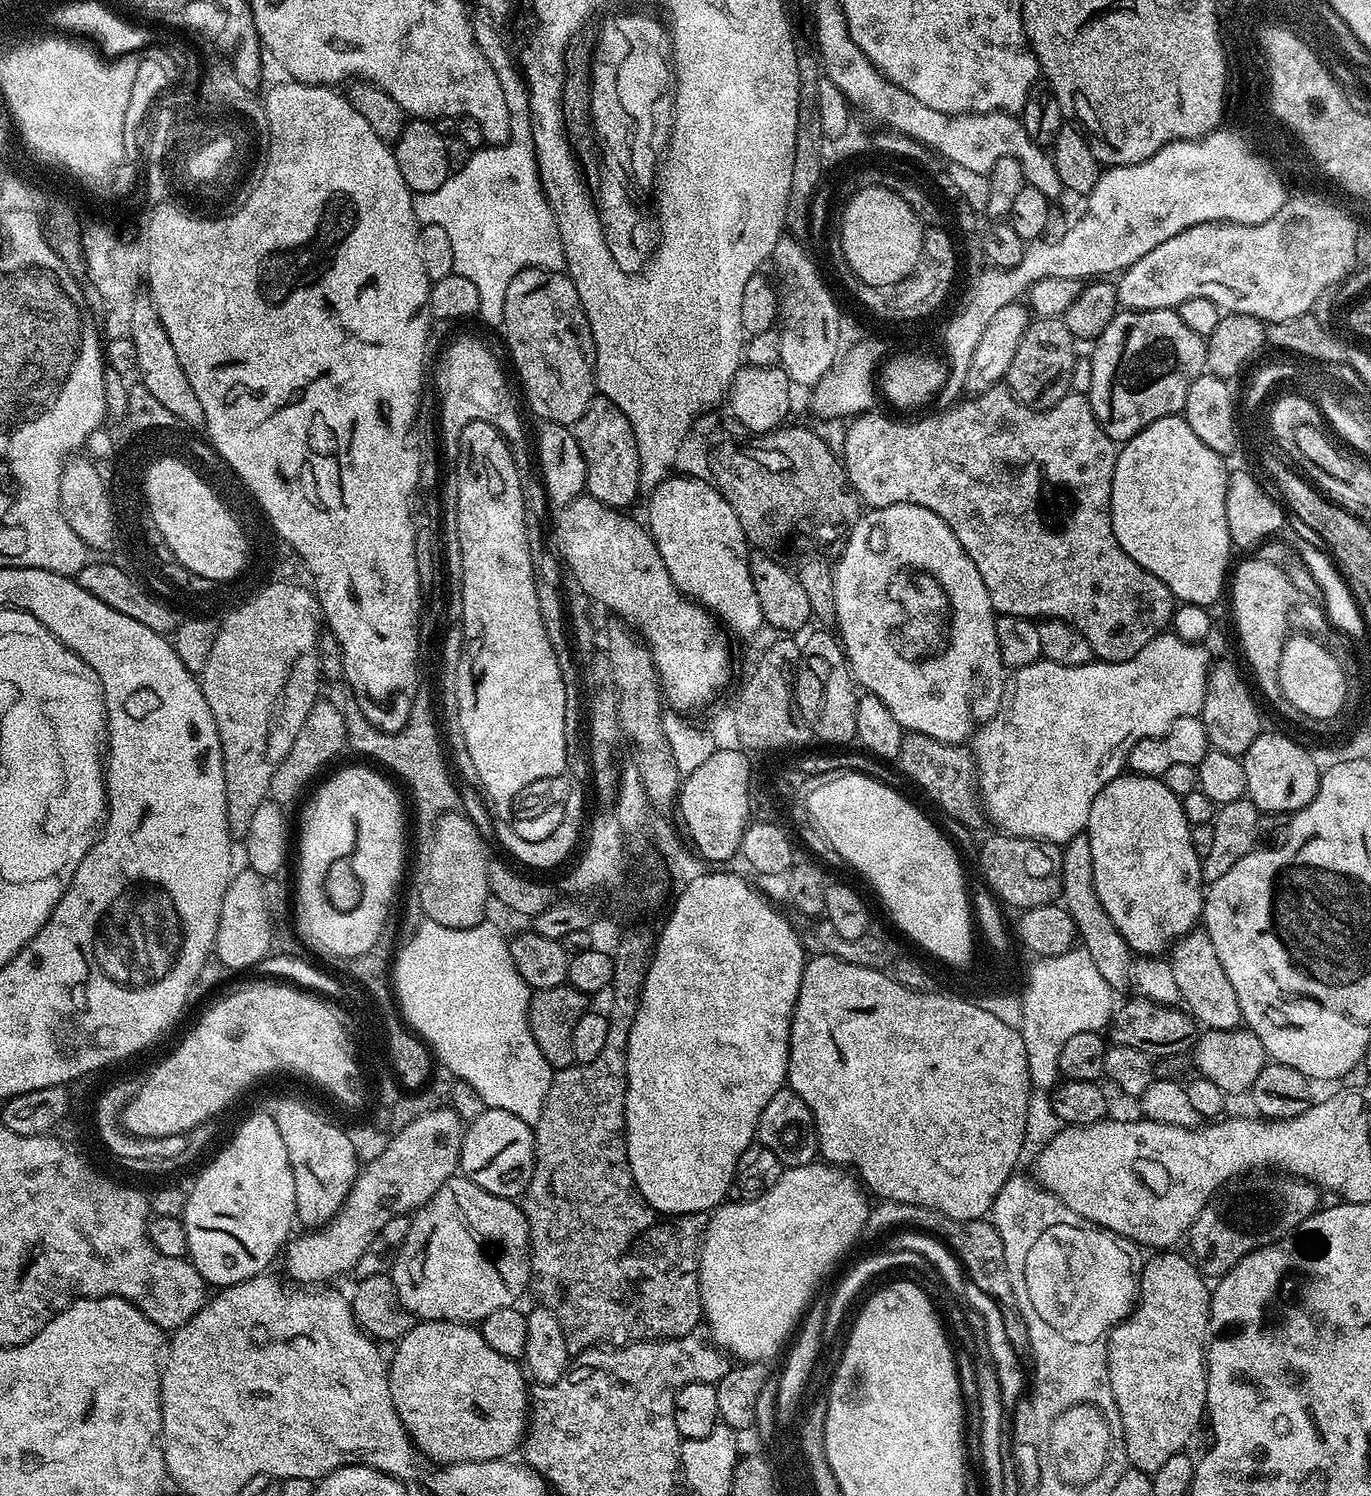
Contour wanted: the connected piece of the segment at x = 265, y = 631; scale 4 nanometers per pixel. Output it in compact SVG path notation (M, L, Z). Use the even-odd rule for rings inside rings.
M281 585L269 588L258 600L251 603L245 600L245 603L247 608L240 606L239 612L228 614L220 640L210 649L198 678L206 706L210 706L210 714L214 714L218 726L226 774L226 818L228 829L236 838L247 837L254 810L269 799L270 778L274 778L274 770L278 770L286 754L290 754L310 710L321 695L322 685L316 645L322 631L322 613L317 599L308 597L298 588Z

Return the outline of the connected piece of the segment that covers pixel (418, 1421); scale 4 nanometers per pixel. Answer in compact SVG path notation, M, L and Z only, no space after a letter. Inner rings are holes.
M455 1320L416 1322L401 1340L395 1341L394 1348L396 1353L390 1356L388 1364L390 1398L421 1457L443 1466L508 1458L515 1448L517 1451L521 1447L530 1415L530 1384L525 1369L493 1350L486 1338L482 1338L479 1327Z

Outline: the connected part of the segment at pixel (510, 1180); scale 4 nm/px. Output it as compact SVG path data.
M485 1107L484 1112L478 1114L478 1118L474 1118L465 1127L464 1141L460 1147L459 1171L470 1182L482 1186L482 1190L490 1190L490 1194L498 1194L507 1200L523 1197L532 1177L534 1165L536 1165L536 1142L533 1125L522 1122L522 1118L510 1114L510 1110Z

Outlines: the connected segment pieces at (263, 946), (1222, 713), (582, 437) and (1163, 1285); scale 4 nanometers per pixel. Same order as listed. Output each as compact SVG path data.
M241 867L226 886L226 898L222 898L222 914L218 918L218 934L214 953L217 961L228 968L255 969L260 960L269 955L272 937L272 920L267 912L263 894L265 877L252 868Z
M1213 663L1209 667L1206 698L1199 718L1206 726L1209 745L1215 751L1243 757L1244 752L1250 750L1250 742L1260 736L1260 708L1252 697L1253 689L1250 684L1249 688L1243 674L1234 665Z
M597 394L590 406L586 406L586 414L578 418L574 431L582 450L582 458L586 462L587 495L593 496L608 508L628 510L636 496L641 495L641 491L638 442L626 414L622 414L622 410L614 406L614 402Z
M1160 1250L1149 1256L1140 1268L1136 1307L1127 1320L1108 1332L1108 1373L1122 1418L1129 1465L1151 1474L1189 1447L1200 1419L1205 1419L1206 1341L1212 1298L1209 1281L1187 1255Z

